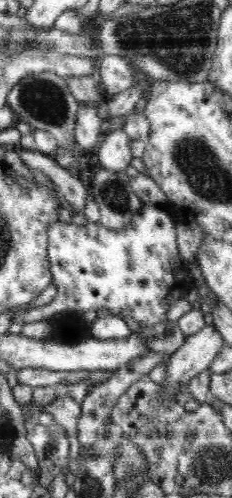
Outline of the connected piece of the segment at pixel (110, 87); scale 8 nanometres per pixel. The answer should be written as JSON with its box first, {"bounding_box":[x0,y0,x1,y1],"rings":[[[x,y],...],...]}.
{"bounding_box":[96,55,133,96],"rings":[[[103,55],[96,61],[97,74],[101,77],[101,88],[108,96],[133,86],[133,66],[121,56]]]}

